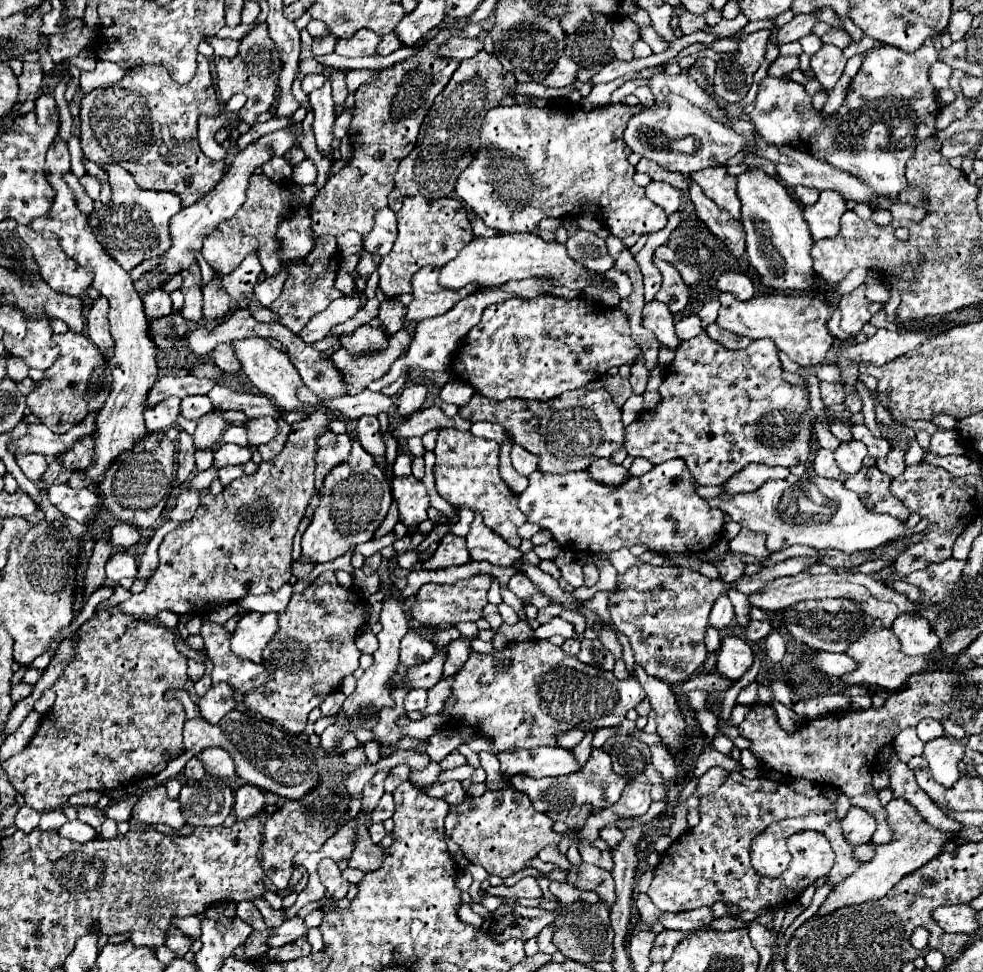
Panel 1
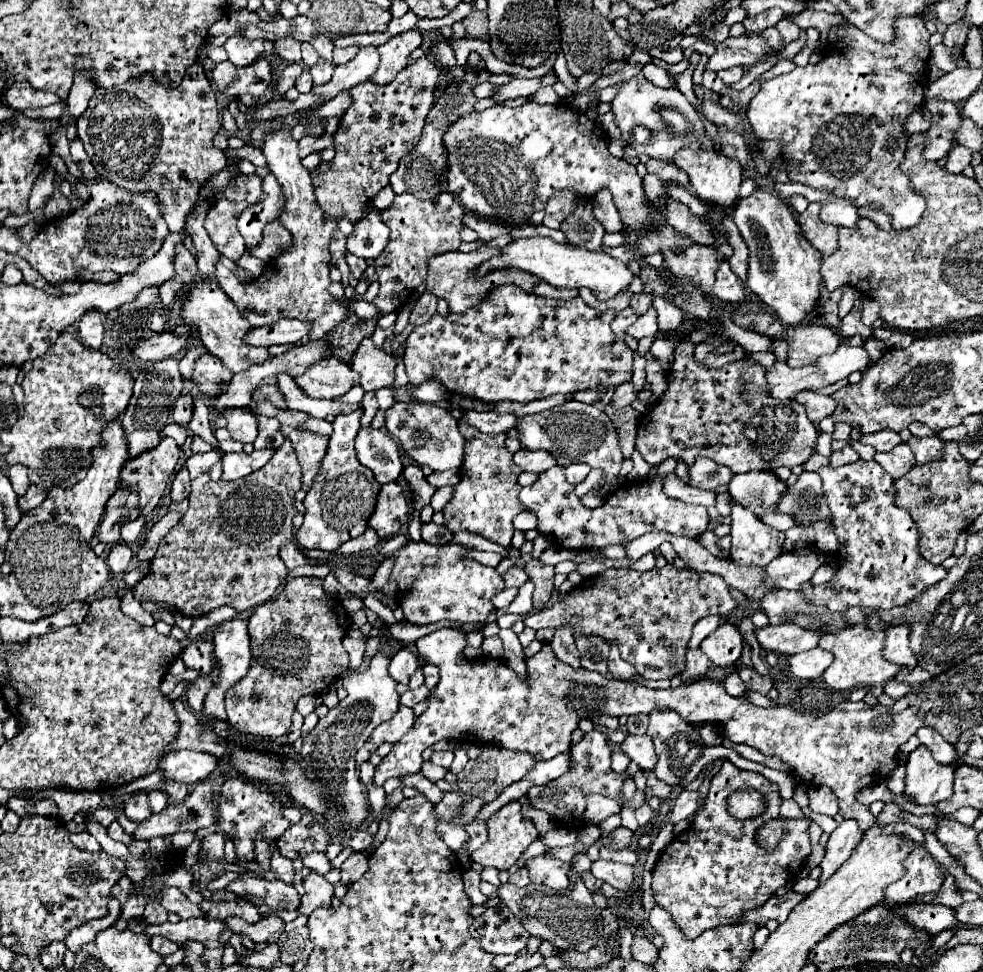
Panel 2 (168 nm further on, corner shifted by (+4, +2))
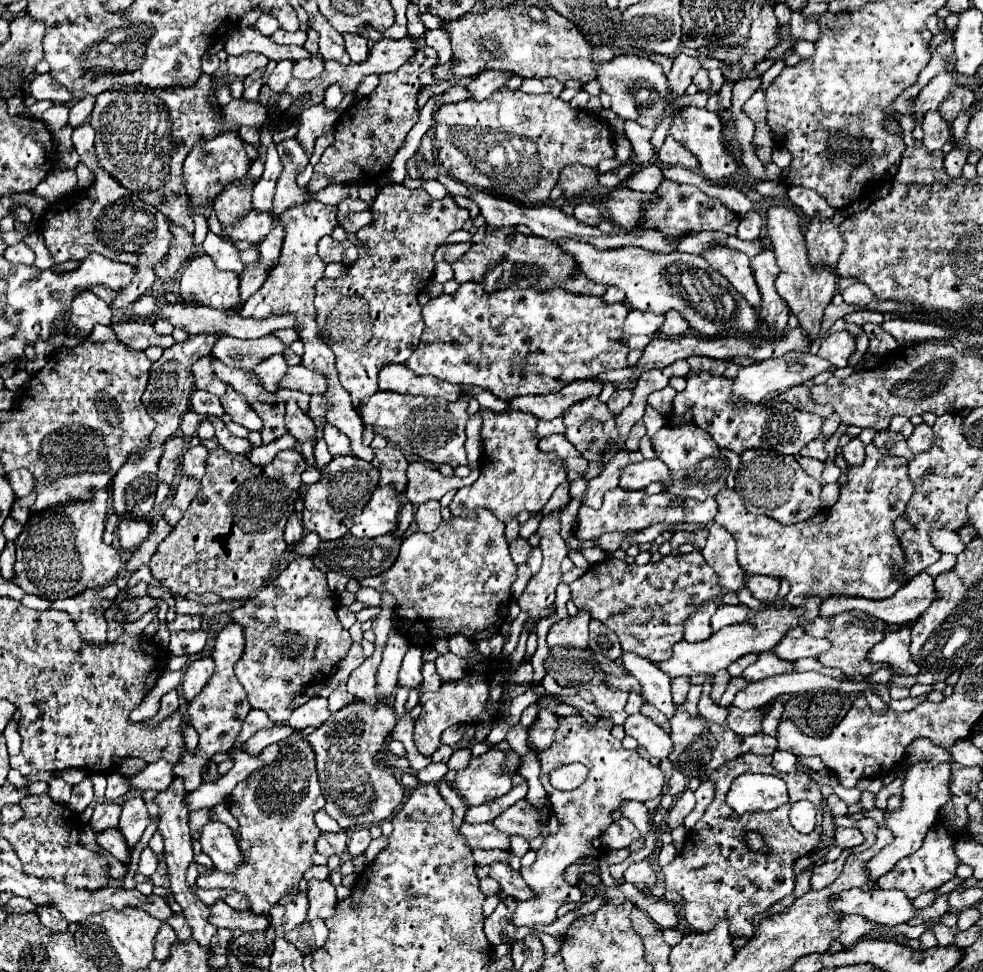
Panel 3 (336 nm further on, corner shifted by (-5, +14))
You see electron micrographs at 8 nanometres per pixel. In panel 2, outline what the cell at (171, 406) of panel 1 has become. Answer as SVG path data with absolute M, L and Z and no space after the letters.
M181 394L175 402L175 406L173 406L171 418L179 426L187 426L189 420L191 420L191 414L193 414L193 400L191 400L189 394Z

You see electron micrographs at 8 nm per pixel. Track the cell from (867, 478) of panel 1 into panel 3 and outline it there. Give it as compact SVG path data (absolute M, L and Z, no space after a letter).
M868 444L864 464L850 468L848 482L850 486L840 490L840 500L832 508L824 508L812 518L790 526L784 526L768 516L750 514L734 490L722 488L716 494L718 514L714 522L724 526L734 536L738 548L738 564L746 574L766 574L790 582L790 592L784 598L788 604L798 606L810 594L846 594L874 600L888 598L900 588L900 582L894 580L894 574L904 566L904 552L894 534L894 520L904 512L906 502L912 496L912 484L908 480L908 462L902 458L882 456L874 444Z

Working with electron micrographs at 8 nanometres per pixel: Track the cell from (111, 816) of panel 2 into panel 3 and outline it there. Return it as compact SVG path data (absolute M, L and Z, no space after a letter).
M100 802L94 806L94 814L90 820L90 828L94 834L104 832L106 828L118 828L120 806L114 802Z

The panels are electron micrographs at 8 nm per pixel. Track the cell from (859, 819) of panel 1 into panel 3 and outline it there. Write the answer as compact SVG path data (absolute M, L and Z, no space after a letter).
M836 828L836 846L840 848L852 848L860 846L864 842L864 836L854 828Z

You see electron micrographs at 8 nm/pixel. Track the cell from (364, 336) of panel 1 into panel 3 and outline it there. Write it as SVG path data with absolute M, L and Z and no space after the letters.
M386 364L378 376L380 390L390 390L398 394L412 394L412 396L438 396L448 402L456 402L464 396L462 384L442 382L434 376L418 376L404 364Z

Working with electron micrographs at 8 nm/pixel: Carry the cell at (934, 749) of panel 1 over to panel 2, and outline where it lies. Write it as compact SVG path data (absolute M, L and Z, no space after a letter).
M923 744L917 746L907 760L905 794L915 798L915 804L937 804L953 792L953 766L937 764L933 754Z

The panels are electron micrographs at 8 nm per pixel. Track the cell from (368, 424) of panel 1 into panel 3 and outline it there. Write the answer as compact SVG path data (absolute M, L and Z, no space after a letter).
M388 444L384 450L376 450L376 458L372 464L380 472L378 486L394 484L394 488L398 488L398 494L404 494L408 462L406 462L406 458L398 446Z

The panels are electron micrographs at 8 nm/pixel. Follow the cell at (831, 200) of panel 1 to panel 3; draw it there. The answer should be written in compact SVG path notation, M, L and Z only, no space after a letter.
M812 218L806 232L806 248L812 266L820 266L820 264L832 266L838 262L842 254L844 240L838 228L834 228L832 220Z

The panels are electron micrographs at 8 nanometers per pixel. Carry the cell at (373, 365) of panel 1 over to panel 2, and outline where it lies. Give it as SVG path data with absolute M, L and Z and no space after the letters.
M323 358L303 376L297 376L295 382L311 398L339 398L359 384L359 376L347 362Z

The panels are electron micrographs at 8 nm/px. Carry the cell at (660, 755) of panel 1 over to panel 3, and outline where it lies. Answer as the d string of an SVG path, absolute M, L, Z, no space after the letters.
M644 714L628 716L624 722L624 730L626 730L626 736L636 738L638 744L642 744L654 758L662 760L662 758L668 758L668 754L672 752L674 744L670 736Z

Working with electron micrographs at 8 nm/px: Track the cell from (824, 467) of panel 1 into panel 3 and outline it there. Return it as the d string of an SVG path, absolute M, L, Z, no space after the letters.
M816 438L812 440L806 448L800 450L800 456L808 456L808 458L816 458L816 460L826 460L826 452L824 452L824 440L822 438Z

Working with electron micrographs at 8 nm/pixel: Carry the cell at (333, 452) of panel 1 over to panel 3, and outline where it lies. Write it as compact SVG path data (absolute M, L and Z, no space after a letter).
M288 400L286 402L286 428L288 432L302 444L306 442L304 448L304 458L308 464L314 464L314 444L316 444L316 426L314 422L308 418L308 414L304 414L296 400Z

